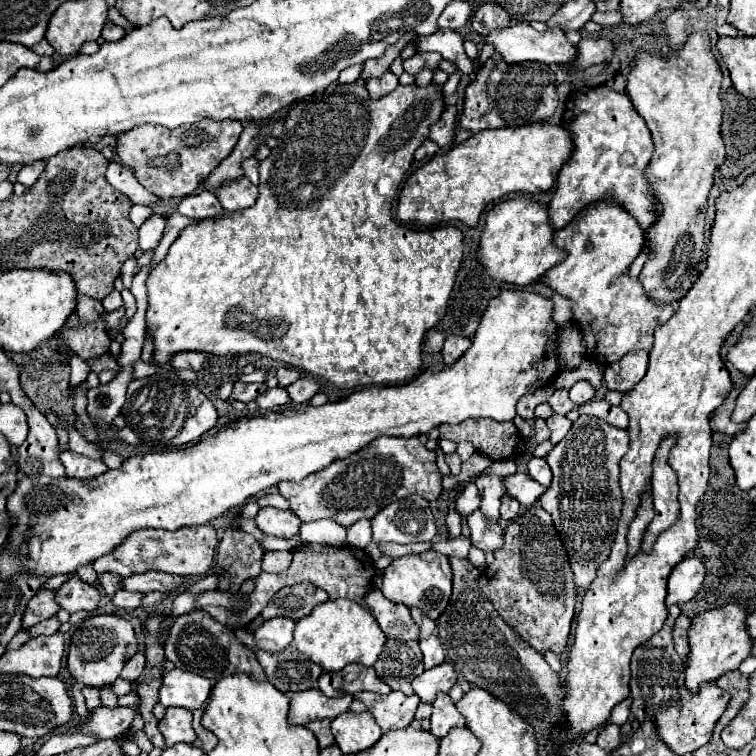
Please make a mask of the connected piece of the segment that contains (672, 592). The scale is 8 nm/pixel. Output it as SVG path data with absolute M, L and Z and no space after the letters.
M686 556L668 578L668 598L666 604L678 604L692 600L704 582L704 564L696 556Z

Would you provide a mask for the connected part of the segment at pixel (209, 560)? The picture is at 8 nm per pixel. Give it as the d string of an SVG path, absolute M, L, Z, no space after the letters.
M210 524L202 526L184 526L174 532L168 530L136 530L122 540L110 554L94 560L94 570L116 570L122 576L142 574L142 572L170 572L182 576L202 576L213 563L218 546L216 529Z

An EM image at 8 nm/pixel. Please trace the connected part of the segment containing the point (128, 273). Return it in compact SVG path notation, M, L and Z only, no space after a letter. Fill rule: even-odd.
M128 258L128 262L122 266L122 282L124 282L124 288L130 290L130 284L132 284L132 276L134 276L134 266L136 266L136 258Z

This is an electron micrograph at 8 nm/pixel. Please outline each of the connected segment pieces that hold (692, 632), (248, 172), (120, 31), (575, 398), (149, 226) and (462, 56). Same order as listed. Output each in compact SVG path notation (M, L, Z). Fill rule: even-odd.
M728 604L720 610L708 610L698 614L692 620L688 630L690 654L686 658L686 678L684 684L690 694L696 694L698 688L706 682L716 682L728 670L736 670L744 658L750 656L752 638L746 634L746 608L740 604Z
M248 158L242 162L242 170L244 170L244 176L258 186L258 160L256 158Z
M110 20L106 22L106 26L104 26L104 30L102 30L102 38L104 38L106 42L118 42L124 34L126 34L126 30L124 30L122 26L112 24Z
M582 380L582 382L576 382L572 388L570 388L570 400L576 404L576 406L582 406L586 402L590 402L594 398L596 390L592 388L590 382Z
M150 216L142 226L140 226L140 240L138 240L138 248L142 252L150 252L150 250L156 250L160 240L162 240L162 232L164 232L164 218L160 216Z
M438 30L428 38L416 38L418 52L438 52L444 60L454 62L464 76L472 76L474 62L466 56L462 42L462 36L454 30Z

